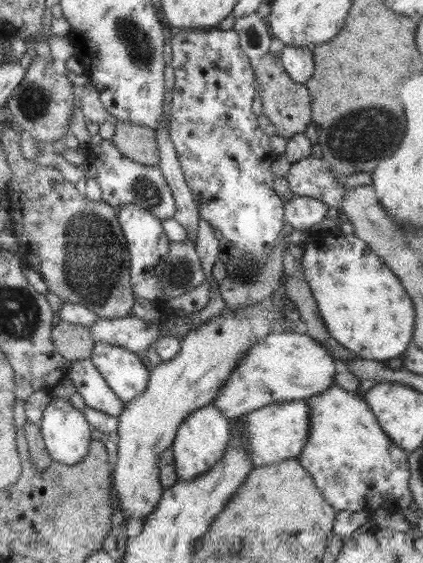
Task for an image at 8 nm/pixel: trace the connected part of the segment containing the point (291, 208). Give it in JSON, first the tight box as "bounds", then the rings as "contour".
{"bounds":[283,195,327,238],"contour":[[[294,195],[286,201],[283,213],[285,222],[290,222],[298,238],[306,228],[316,230],[318,224],[326,218],[327,209],[327,206],[317,198]]]}

